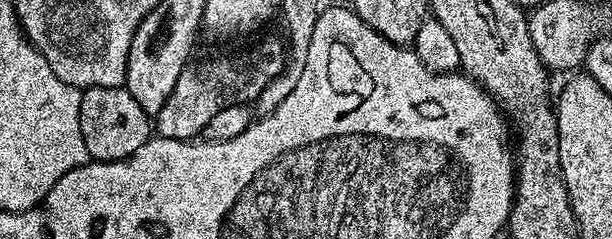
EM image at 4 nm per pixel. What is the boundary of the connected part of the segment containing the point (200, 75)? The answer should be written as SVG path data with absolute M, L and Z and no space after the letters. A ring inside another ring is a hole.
M280 36L277 37L269 37L234 57L217 57L214 61L194 60L186 65L179 75L179 83L175 83L175 91L167 95L167 103L163 103L155 115L156 136L192 142L198 135L204 134L207 122L218 111L223 111L223 107L249 105L256 101L259 91L263 91L263 87L267 87L267 83L285 69L287 45Z

